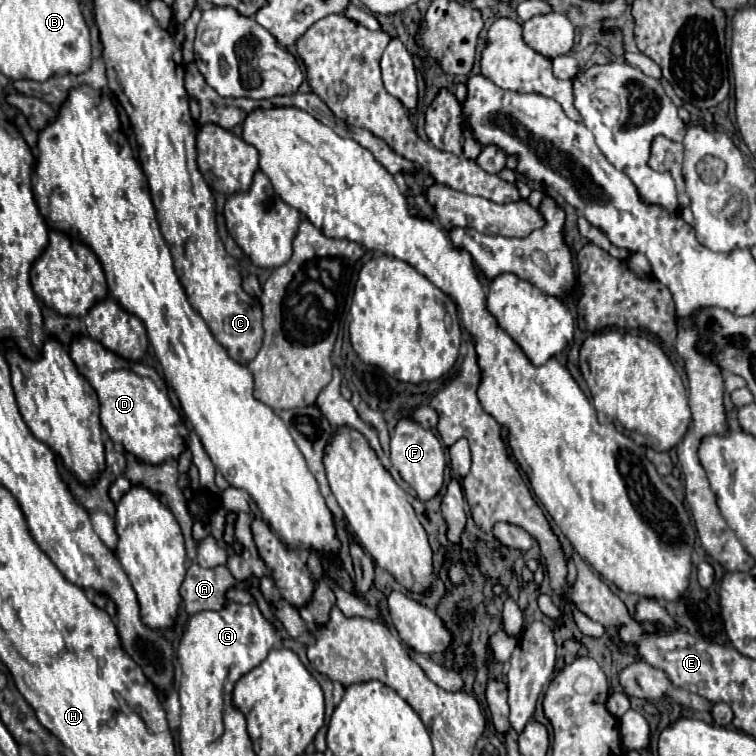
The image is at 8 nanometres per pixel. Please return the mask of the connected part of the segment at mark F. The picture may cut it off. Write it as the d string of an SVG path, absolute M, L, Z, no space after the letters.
M412 418L400 420L398 426L394 428L394 436L390 440L390 462L400 472L402 480L416 490L422 502L432 500L440 492L444 484L444 468L446 468L446 456L442 444L430 430L424 430Z

